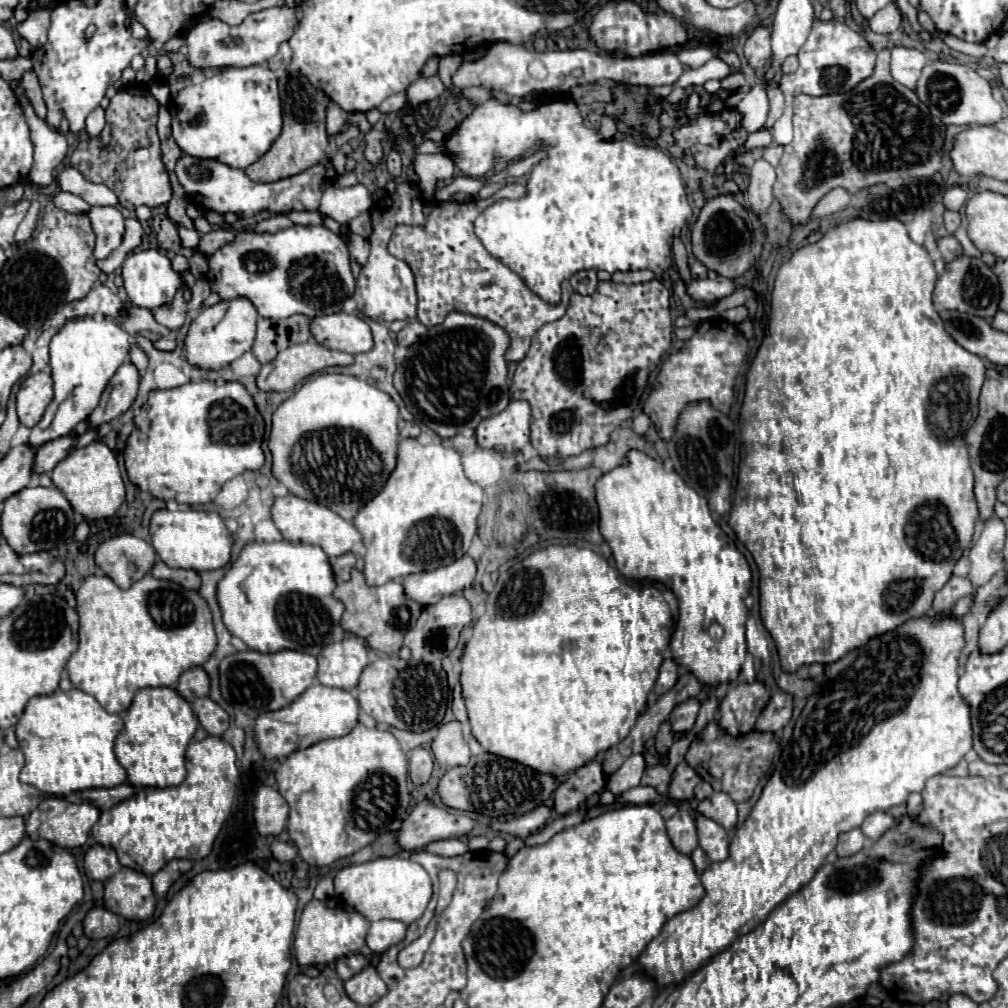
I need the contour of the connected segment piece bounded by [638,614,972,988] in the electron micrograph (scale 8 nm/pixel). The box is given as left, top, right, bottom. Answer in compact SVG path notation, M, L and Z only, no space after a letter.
M940 614L936 618L920 616L920 618L910 618L908 622L904 622L904 626L898 626L896 630L890 630L890 632L886 632L882 636L872 638L864 646L848 652L844 658L840 658L838 662L828 664L824 668L824 680L820 684L818 698L812 698L812 696L808 698L802 714L798 716L798 720L794 724L794 734L790 738L790 742L782 750L780 762L776 764L770 780L766 782L758 802L752 806L748 818L736 830L734 840L730 842L730 856L724 862L710 864L702 872L700 882L702 882L702 886L706 890L704 898L692 910L670 918L664 924L662 932L646 946L646 952L642 952L638 956L640 968L644 970L644 974L654 978L656 986L666 988L670 984L682 982L692 972L696 972L700 966L704 966L714 954L728 948L738 936L744 936L744 934L752 932L760 922L764 922L764 918L770 914L772 908L776 908L780 902L784 902L788 896L792 896L796 890L800 890L802 886L806 886L814 878L818 866L822 866L826 862L826 856L836 848L836 838L838 838L840 832L848 832L852 828L858 828L864 822L864 818L874 814L874 812L888 810L888 808L892 808L896 804L904 804L908 794L922 792L922 788L924 788L924 784L926 784L926 780L930 776L936 776L936 774L942 774L942 772L954 768L964 758L964 754L972 748L972 726L970 726L970 706L964 702L964 698L960 696L960 692L956 688L956 684L958 684L958 658L960 658L962 648L964 648L964 628L962 628L962 622L958 618L954 618L950 614Z

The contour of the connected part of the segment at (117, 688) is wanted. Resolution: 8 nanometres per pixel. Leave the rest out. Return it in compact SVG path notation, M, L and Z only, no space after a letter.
M104 574L88 576L76 592L76 612L80 618L78 650L70 656L66 670L74 688L92 694L114 714L126 712L134 692L140 688L176 686L184 670L202 666L216 650L216 634L206 600L198 592L186 592L182 586L156 580L150 574L128 590L118 588Z

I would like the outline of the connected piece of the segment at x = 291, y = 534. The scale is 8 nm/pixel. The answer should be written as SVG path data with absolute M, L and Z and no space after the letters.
M288 494L284 498L276 498L274 500L274 504L272 504L272 520L274 520L276 528L280 530L280 534L284 536L284 540L316 544L330 558L332 556L342 556L346 552L350 552L350 548L356 542L360 542L360 532L354 528L352 522L340 518L338 514L334 514L330 508L326 508L322 504L302 500L298 496L294 496L294 494Z

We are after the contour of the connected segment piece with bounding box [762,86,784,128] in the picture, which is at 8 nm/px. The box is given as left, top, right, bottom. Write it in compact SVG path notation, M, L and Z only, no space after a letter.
M770 86L768 88L768 100L770 100L770 112L768 112L768 122L762 128L772 128L772 124L776 122L776 118L780 118L780 114L784 112L784 94L780 88Z

